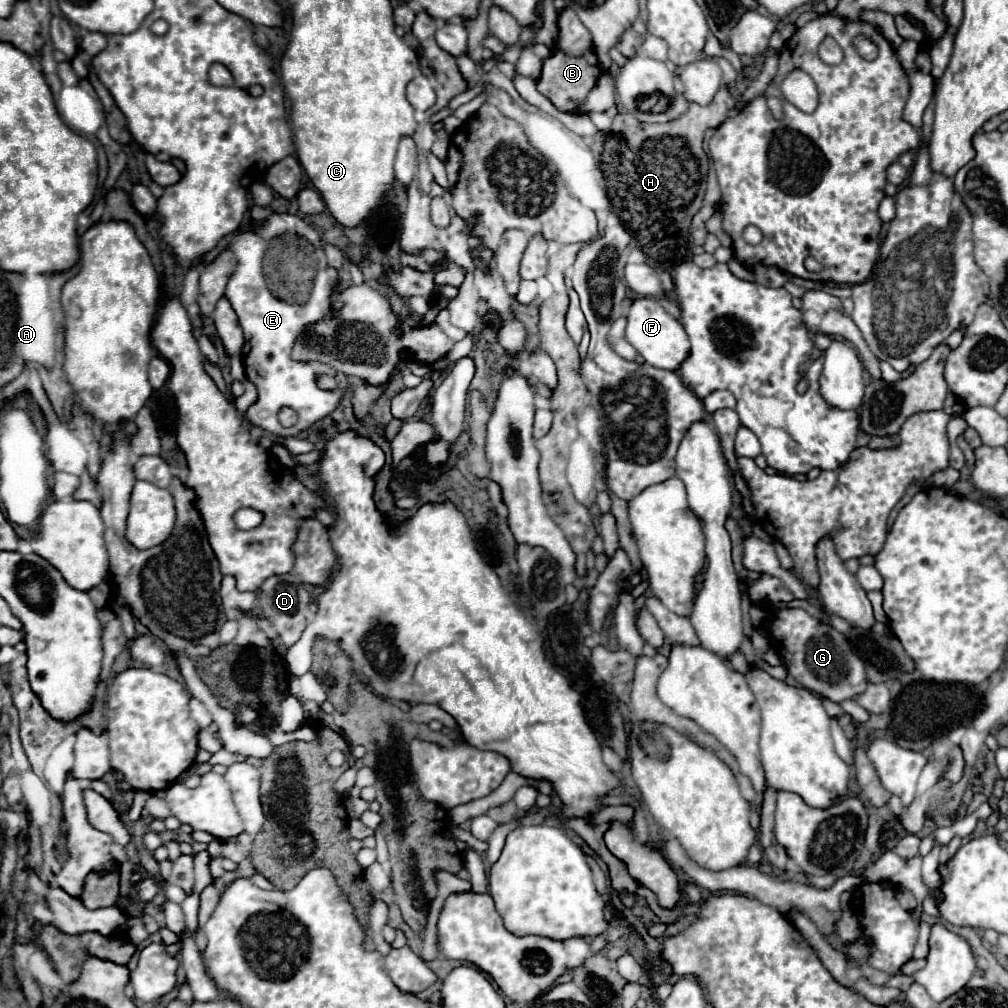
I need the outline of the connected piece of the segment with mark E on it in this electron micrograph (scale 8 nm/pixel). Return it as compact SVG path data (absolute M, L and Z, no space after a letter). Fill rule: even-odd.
M284 213L284 215L272 215L258 229L250 229L250 225L248 227L242 227L236 233L236 237L232 239L230 251L236 255L238 265L236 265L236 271L230 277L228 285L226 285L224 297L230 301L234 313L238 315L240 327L244 329L244 339L246 339L244 341L244 349L242 349L244 373L246 373L248 381L252 381L256 385L256 389L258 389L258 399L246 411L246 419L250 423L262 427L264 431L272 433L272 435L278 435L278 437L294 437L300 431L308 429L312 423L316 423L316 421L324 419L326 415L330 415L340 405L340 401L342 401L342 397L344 397L344 393L348 389L348 377L344 373L334 371L330 365L322 365L320 361L294 361L294 359L290 359L294 341L298 339L298 335L302 333L302 329L306 329L306 325L314 325L314 323L322 321L324 317L328 317L332 313L332 301L330 299L336 293L338 273L334 269L330 269L328 263L326 263L326 255L324 255L324 247L322 247L322 241L320 241L318 231L312 225L308 225L306 221L302 221L300 217L288 215L288 213ZM296 249L298 249L298 259L296 259L298 261L296 263L298 265L298 273L296 275L294 275L294 271L286 273L290 279L282 279L284 281L284 291L282 291L282 281L280 281L280 275L282 273L276 273L272 277L272 283L276 283L276 285L272 285L274 287L272 289L270 287L270 279L268 279L268 267L270 267L270 263L286 263L286 253L292 259ZM318 373L332 373L338 379L338 389L336 391L322 391L322 389L318 389L318 385L316 385L316 375ZM280 407L292 407L298 413L298 423L294 427L286 429L286 427L280 425L280 421L276 417L278 411L280 411Z

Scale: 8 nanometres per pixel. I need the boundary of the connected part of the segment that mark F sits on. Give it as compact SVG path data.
M638 297L632 301L628 309L628 325L626 325L626 339L636 347L636 351L646 359L648 365L676 371L680 363L690 353L690 343L686 331L682 329L680 321L676 321L656 299Z

